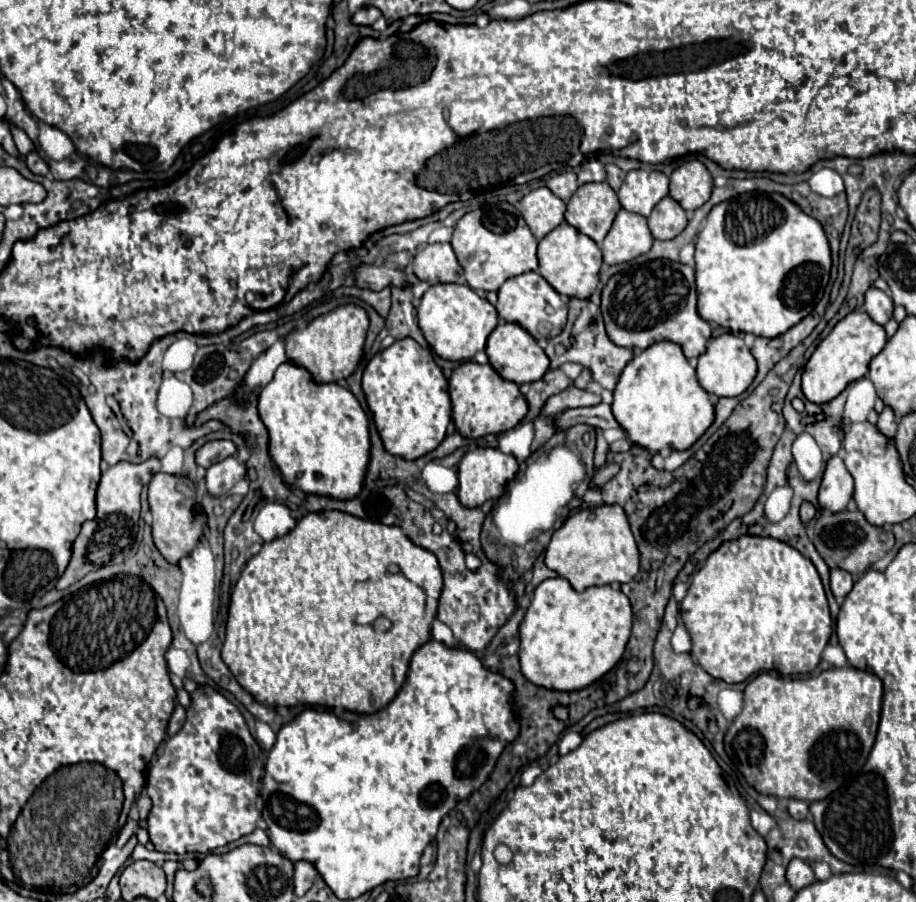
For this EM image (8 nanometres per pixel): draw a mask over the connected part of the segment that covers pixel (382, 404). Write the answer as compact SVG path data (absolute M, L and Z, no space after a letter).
M402 338L390 348L378 352L364 370L362 390L366 394L368 408L374 414L374 424L384 448L390 454L416 460L436 450L444 440L452 416L448 380L432 360L432 352L422 348L416 340Z

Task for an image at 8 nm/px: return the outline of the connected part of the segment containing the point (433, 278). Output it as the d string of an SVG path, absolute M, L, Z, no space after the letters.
M426 244L420 246L412 262L412 272L430 284L456 282L460 276L460 264L450 244Z

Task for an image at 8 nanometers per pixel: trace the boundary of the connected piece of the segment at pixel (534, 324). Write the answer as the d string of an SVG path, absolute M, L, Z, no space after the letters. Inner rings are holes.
M526 272L520 276L514 276L504 282L504 286L498 290L498 302L496 302L498 316L504 322L514 322L526 328L536 340L540 338L552 338L558 336L566 324L568 304L566 300L538 274L538 272Z

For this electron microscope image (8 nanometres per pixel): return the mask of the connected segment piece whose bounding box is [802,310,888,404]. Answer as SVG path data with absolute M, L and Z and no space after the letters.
M850 312L844 320L840 320L834 330L818 344L814 354L810 356L804 374L802 374L802 392L814 404L826 404L836 398L846 384L868 374L870 360L880 354L886 346L886 332L880 324L876 324L866 312Z

